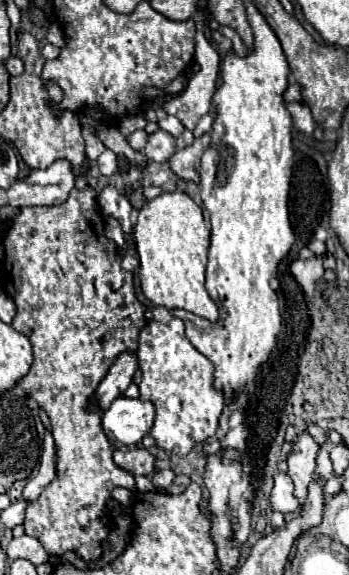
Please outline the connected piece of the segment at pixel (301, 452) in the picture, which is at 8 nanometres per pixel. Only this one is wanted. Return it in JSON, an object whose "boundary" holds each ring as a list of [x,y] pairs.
{"boundary":[[[301,432],[293,442],[291,454],[287,456],[287,466],[289,466],[287,474],[295,484],[295,496],[299,500],[307,498],[307,486],[315,476],[317,452],[319,452],[319,444],[313,440],[313,436]]]}

